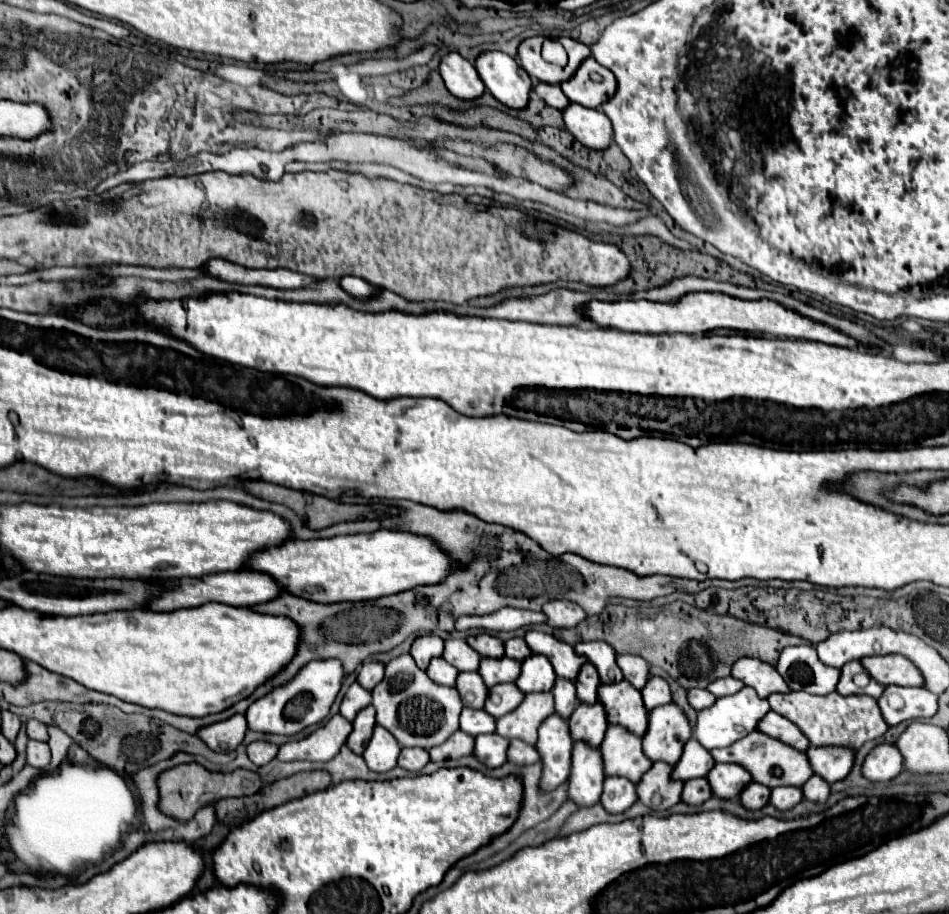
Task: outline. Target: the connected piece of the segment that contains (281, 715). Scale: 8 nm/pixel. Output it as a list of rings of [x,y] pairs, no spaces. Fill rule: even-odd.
[[[338,659],[310,661],[310,665],[304,665],[302,673],[298,673],[298,677],[294,677],[294,681],[286,681],[284,685],[274,687],[270,693],[256,699],[248,707],[248,711],[246,711],[248,727],[254,731],[260,731],[260,733],[294,735],[294,733],[302,731],[304,727],[320,723],[328,715],[328,711],[342,687],[342,679],[344,679],[344,669],[342,669],[342,663],[338,663]]]

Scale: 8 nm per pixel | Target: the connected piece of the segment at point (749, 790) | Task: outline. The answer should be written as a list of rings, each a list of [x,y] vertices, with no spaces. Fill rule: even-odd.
[[[752,781],[752,783],[746,785],[746,789],[742,791],[740,799],[742,799],[744,807],[748,807],[748,809],[760,809],[760,807],[764,807],[764,805],[768,803],[768,799],[770,799],[770,789],[766,789],[766,785],[758,785],[758,783]]]

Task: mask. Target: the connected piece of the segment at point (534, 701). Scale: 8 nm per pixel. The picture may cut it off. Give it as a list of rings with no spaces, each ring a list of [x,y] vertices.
[[[528,693],[514,711],[498,719],[496,733],[506,739],[522,739],[534,745],[538,739],[540,723],[552,713],[554,713],[552,693]]]

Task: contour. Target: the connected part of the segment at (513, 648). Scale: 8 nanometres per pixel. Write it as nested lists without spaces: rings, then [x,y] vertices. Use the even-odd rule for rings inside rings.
[[[518,637],[508,639],[508,641],[504,643],[504,647],[506,647],[506,657],[512,657],[512,659],[516,659],[516,661],[524,661],[526,657],[532,655],[532,653],[530,653],[530,647],[526,645],[526,641],[524,641],[524,639],[518,639]]]

